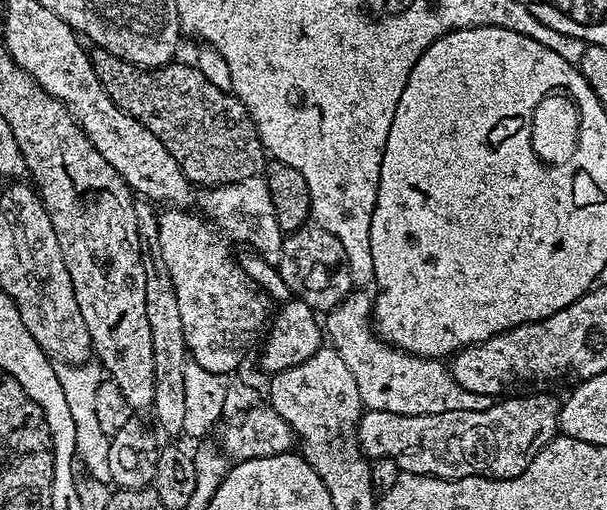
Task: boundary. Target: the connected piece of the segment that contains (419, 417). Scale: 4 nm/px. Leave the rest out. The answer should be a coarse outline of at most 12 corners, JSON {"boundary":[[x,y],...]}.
{"boundary":[[554,394],[356,425],[402,472],[507,480],[559,435]]}

